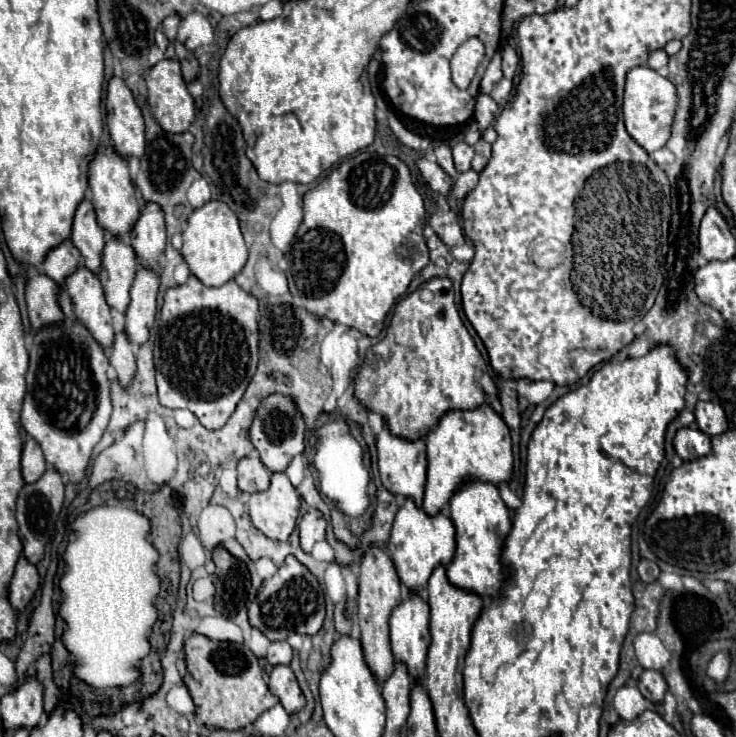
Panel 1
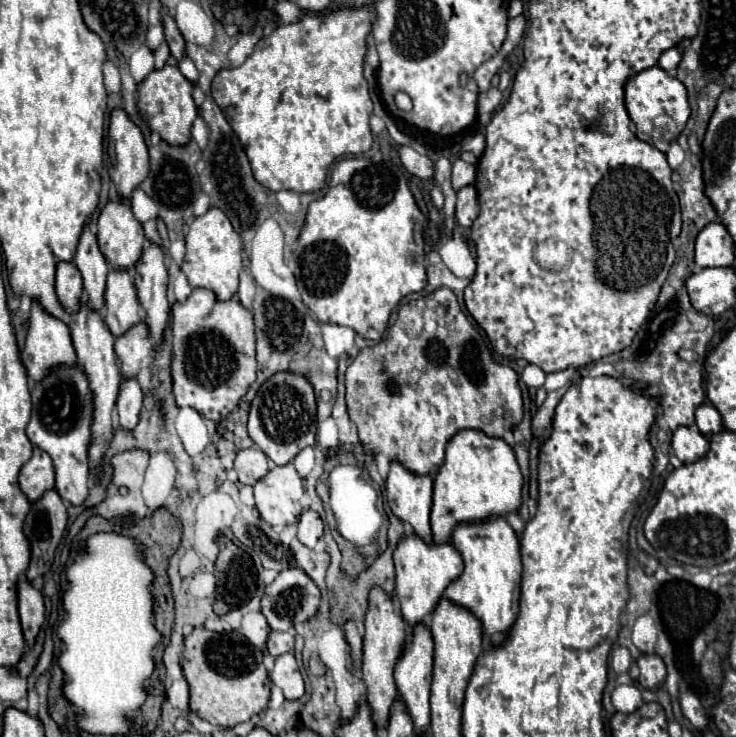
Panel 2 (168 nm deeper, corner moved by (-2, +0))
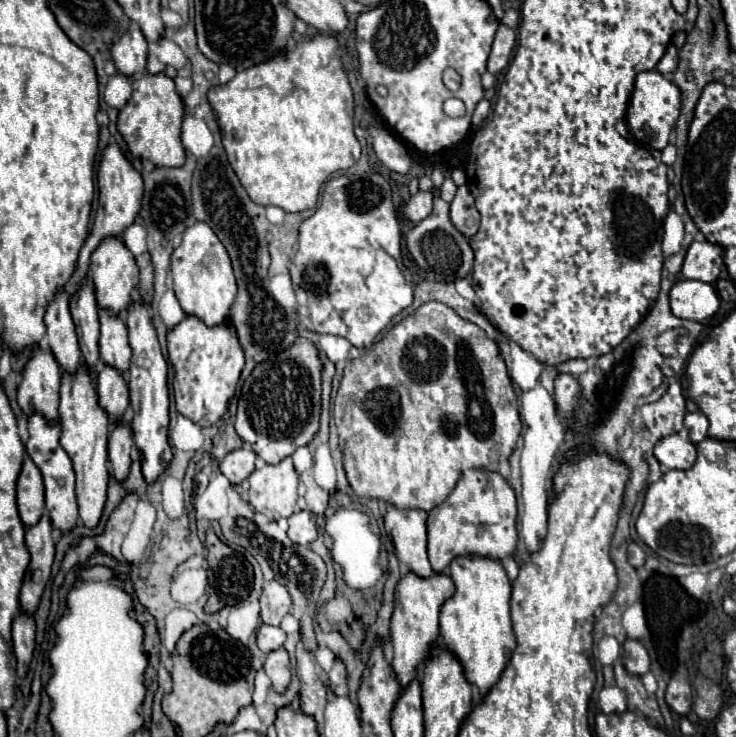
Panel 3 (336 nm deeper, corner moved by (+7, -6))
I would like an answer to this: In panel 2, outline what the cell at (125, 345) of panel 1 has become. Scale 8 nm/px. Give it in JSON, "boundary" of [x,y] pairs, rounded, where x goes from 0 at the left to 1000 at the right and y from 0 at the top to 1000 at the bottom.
{"boundary":[[[181,513],[181,518],[164,518],[162,540],[159,540],[159,559],[162,559],[162,575],[170,583],[181,583],[189,573],[189,559],[194,551],[194,532]]]}

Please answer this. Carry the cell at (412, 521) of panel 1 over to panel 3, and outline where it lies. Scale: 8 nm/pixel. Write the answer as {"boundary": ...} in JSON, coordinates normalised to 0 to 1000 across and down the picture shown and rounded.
{"boundary":[[[554,773],[541,787],[538,806],[535,806],[535,830],[530,839],[530,866],[533,866],[533,877],[535,877],[533,906],[546,931],[552,931],[560,920],[568,917],[573,898],[579,896],[584,879],[592,874],[598,822],[606,811],[614,809],[614,803],[617,803],[614,784],[603,776],[598,776],[598,779],[590,776],[582,784],[571,784]]]}

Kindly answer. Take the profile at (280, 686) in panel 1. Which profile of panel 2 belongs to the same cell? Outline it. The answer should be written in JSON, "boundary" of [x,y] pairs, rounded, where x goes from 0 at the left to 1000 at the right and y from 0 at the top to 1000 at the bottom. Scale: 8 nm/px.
{"boundary":[[[395,885],[376,890],[374,906],[365,912],[365,920],[374,931],[379,931],[385,936],[390,950],[404,950],[414,939],[412,936],[412,917],[409,917],[404,896]]]}

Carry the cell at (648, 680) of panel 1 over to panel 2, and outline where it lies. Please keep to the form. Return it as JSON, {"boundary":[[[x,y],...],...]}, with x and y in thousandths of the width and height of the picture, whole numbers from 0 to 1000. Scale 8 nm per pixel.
{"boundary":[[[871,887],[865,896],[868,904],[868,928],[879,936],[890,936],[904,923],[904,901],[893,887]]]}

